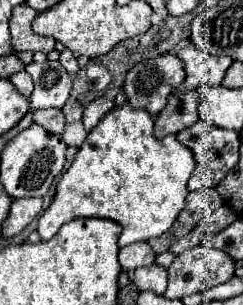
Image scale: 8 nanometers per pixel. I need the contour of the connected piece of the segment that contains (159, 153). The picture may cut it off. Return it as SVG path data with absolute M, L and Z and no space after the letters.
M130 103L110 109L110 113L100 119L100 123L88 133L70 169L56 185L56 195L38 221L38 233L44 241L52 239L54 233L64 223L76 217L104 217L120 223L122 225L122 235L118 239L120 247L138 241L148 241L152 237L160 237L172 227L178 213L184 209L186 195L188 195L186 183L196 167L196 161L192 157L192 151L186 145L182 145L176 139L176 135L156 139L152 133L152 125L154 121L150 113L144 109L132 109Z

